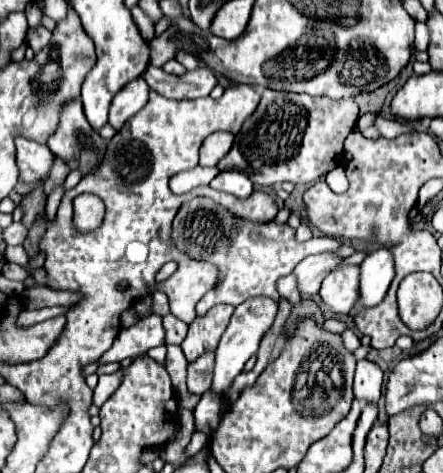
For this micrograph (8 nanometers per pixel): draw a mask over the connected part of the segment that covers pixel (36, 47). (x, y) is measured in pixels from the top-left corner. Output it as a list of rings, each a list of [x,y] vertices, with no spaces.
[[[38,26],[36,30],[28,30],[28,38],[30,38],[30,48],[34,52],[40,52],[42,48],[50,46],[52,42],[52,32],[46,30],[44,26]]]

